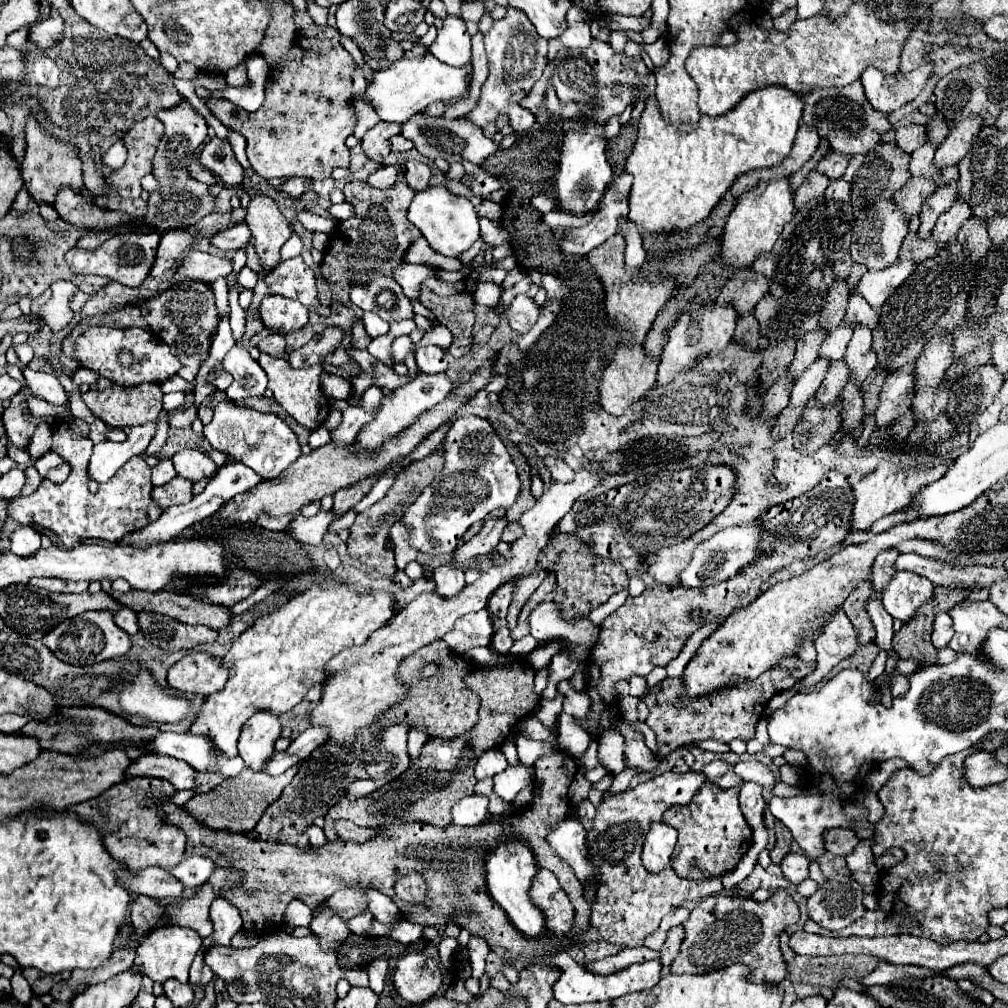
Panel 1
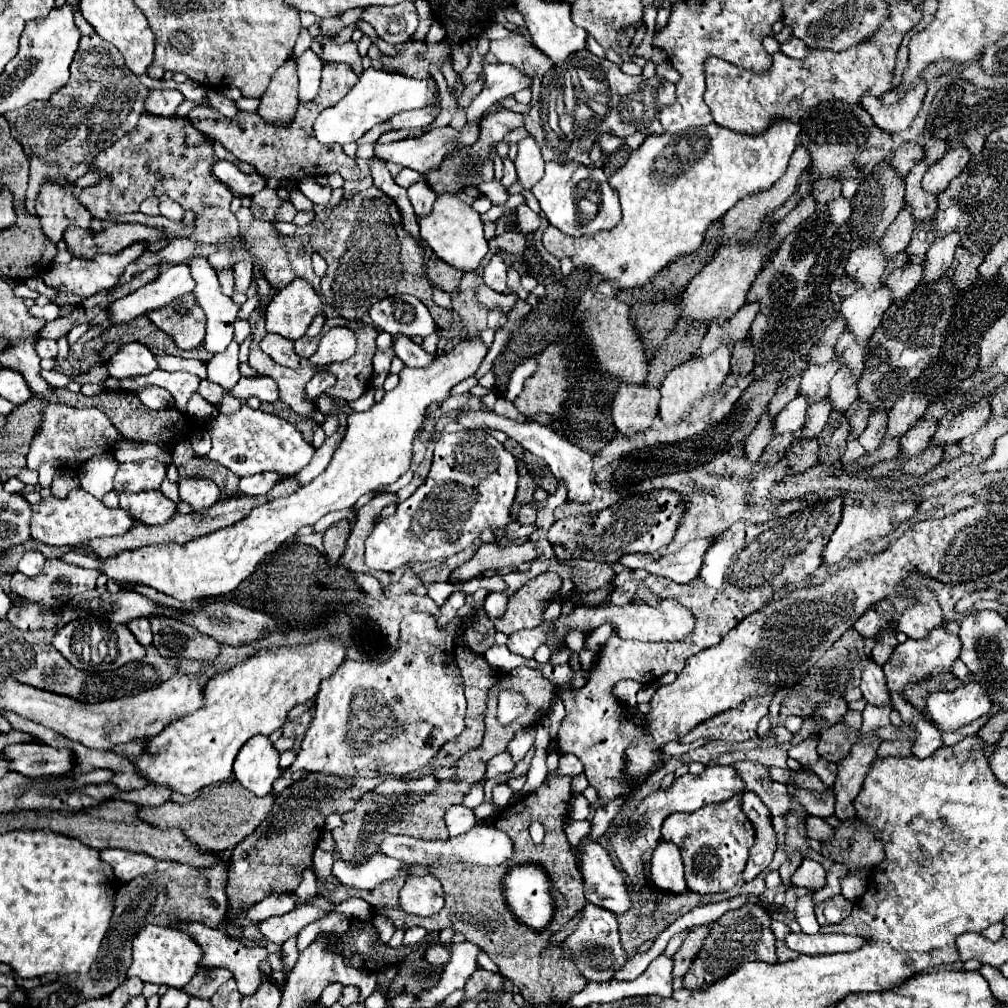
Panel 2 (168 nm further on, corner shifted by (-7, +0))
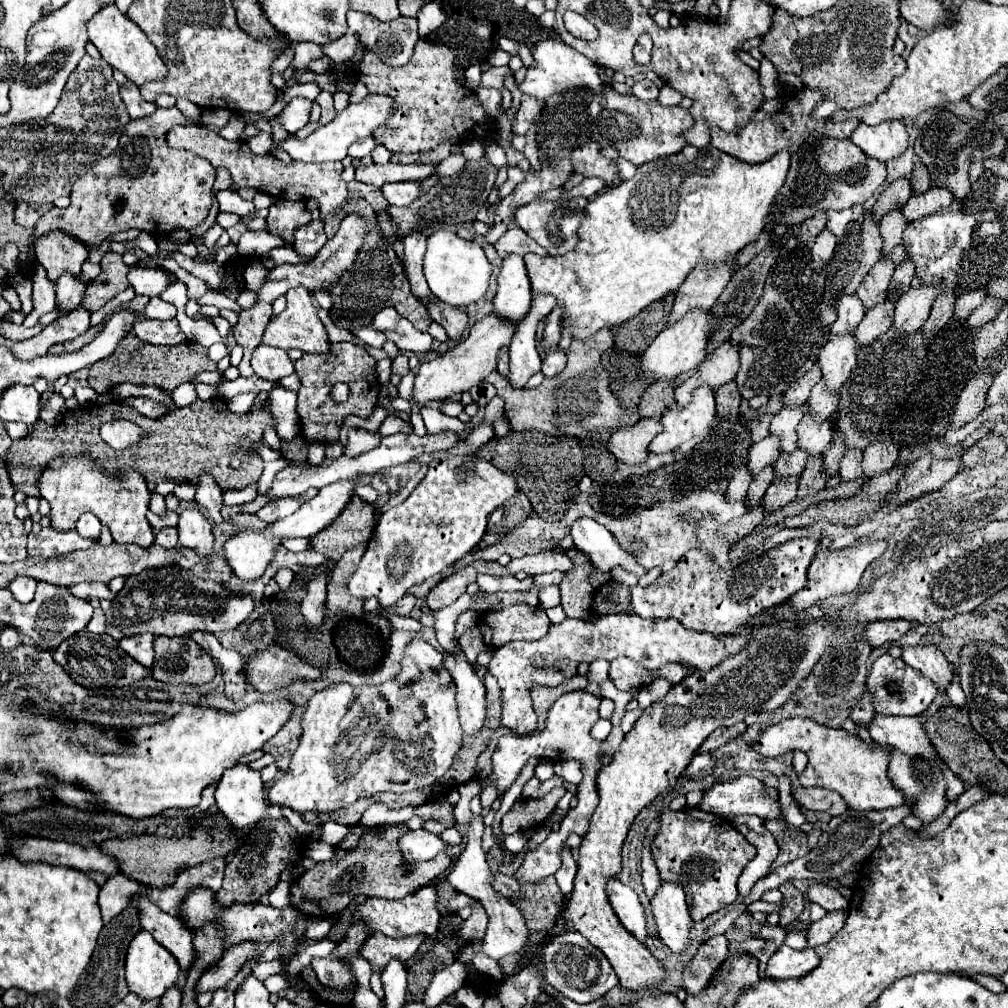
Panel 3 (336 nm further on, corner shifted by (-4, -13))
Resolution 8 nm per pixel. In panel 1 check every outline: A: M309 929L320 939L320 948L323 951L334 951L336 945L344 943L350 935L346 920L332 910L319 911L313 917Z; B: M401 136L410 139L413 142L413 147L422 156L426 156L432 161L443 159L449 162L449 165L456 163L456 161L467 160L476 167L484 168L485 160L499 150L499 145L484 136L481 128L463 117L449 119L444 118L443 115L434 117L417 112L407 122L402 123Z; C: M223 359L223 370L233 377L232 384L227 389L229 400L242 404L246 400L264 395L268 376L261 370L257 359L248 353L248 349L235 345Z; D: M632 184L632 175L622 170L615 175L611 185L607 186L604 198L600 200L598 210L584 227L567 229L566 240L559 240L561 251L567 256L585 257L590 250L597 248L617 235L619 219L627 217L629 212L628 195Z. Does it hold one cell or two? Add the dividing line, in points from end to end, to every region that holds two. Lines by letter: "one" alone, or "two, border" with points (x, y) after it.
A: one
B: one
C: one
D: one

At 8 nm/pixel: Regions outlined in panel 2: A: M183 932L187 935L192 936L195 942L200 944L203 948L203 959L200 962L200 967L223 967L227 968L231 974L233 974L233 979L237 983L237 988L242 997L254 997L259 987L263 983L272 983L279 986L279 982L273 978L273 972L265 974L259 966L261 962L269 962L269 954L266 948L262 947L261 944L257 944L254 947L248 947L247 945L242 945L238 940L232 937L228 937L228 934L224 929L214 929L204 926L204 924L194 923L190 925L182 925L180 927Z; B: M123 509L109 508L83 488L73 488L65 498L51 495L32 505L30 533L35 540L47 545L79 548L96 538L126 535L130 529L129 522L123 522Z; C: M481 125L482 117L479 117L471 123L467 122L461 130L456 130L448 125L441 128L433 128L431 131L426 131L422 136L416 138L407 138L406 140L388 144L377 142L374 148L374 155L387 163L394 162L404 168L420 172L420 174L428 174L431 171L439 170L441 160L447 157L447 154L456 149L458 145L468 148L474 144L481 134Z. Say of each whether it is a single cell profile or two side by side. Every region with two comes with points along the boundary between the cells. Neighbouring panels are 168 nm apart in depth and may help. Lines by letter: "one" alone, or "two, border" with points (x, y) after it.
A: one
B: one
C: one

